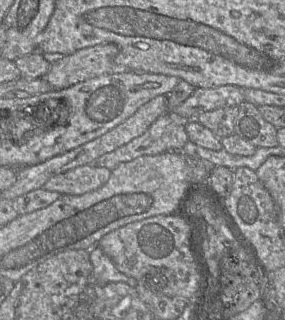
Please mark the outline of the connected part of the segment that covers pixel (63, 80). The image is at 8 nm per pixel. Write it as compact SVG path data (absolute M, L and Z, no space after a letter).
M100 44L56 57L43 78L54 89L63 89L97 76L129 71L114 63L118 51L115 44Z

